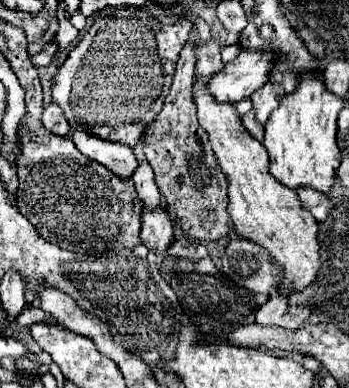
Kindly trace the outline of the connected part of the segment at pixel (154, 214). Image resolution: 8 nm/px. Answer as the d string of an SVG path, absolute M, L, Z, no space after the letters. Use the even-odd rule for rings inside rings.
M163 205L145 209L141 239L155 253L165 253L165 249L169 247L169 243L173 239L173 225L171 225L169 213L163 209Z

